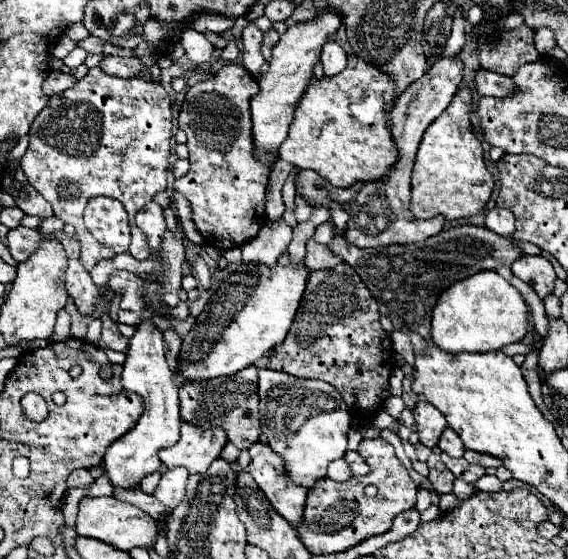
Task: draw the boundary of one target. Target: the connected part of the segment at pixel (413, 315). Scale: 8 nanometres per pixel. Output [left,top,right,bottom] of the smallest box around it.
[327,225,521,339]

